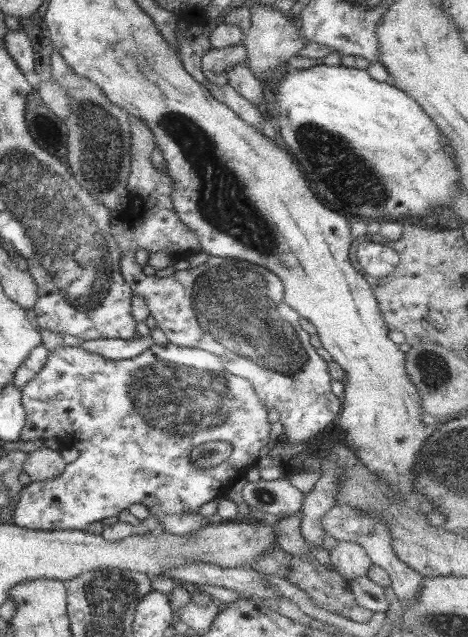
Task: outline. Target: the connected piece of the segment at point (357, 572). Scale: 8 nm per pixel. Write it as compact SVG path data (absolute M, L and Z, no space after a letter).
M337 542L330 557L333 570L349 583L366 575L373 565L365 550L353 542Z

